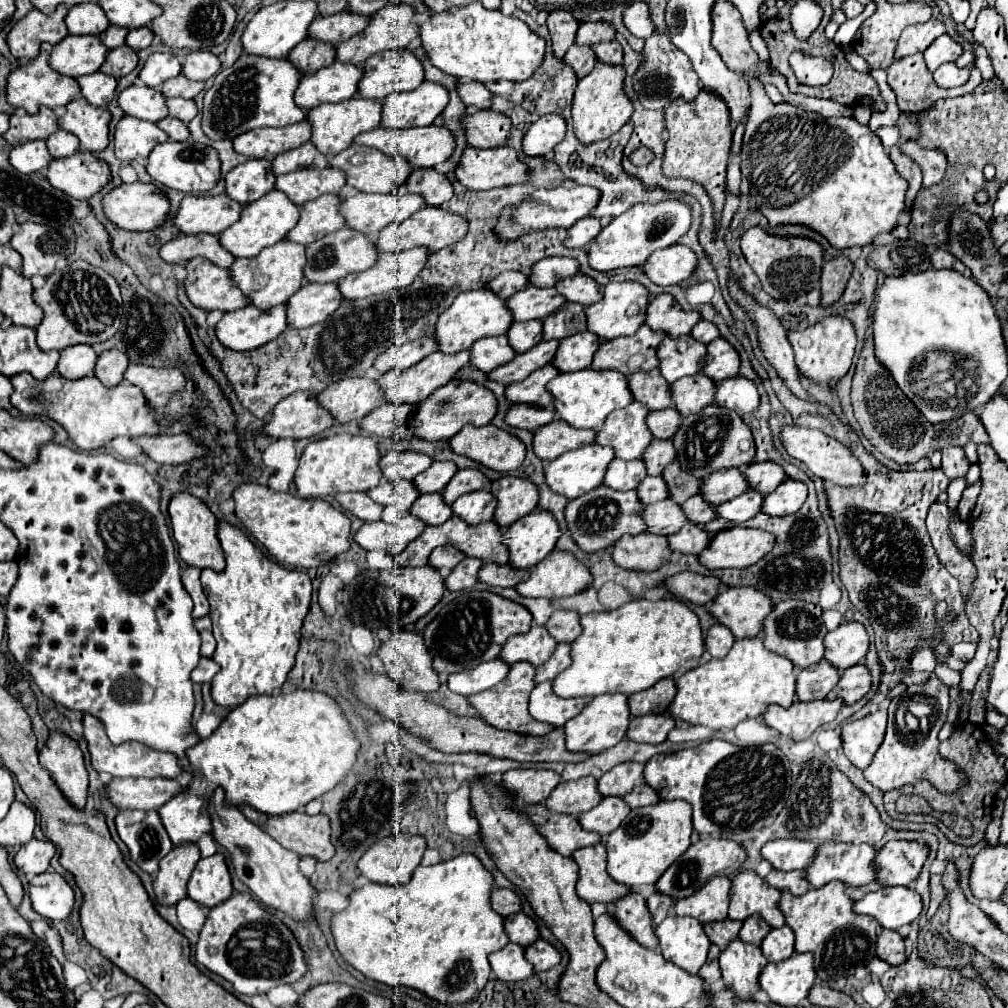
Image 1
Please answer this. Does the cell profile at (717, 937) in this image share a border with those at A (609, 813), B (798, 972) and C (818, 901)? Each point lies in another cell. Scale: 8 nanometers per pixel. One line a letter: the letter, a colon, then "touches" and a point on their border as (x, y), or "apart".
A: apart
B: apart
C: apart

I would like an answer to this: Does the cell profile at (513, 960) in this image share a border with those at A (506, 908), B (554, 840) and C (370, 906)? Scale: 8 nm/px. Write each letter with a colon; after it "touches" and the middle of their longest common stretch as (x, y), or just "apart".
A: apart
B: apart
C: touches (494, 951)

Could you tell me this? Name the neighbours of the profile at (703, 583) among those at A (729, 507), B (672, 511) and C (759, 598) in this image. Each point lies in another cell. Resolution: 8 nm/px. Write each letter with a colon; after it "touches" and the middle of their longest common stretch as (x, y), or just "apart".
A: apart
B: apart
C: touches (711, 600)

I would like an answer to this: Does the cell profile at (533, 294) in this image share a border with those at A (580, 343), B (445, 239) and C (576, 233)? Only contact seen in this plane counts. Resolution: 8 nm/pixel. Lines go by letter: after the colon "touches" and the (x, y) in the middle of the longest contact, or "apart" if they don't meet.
A: apart
B: apart
C: apart

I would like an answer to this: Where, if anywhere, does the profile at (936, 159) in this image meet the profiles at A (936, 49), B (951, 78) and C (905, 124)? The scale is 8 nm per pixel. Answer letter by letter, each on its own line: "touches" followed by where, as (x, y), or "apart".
A: apart
B: apart
C: touches (908, 142)

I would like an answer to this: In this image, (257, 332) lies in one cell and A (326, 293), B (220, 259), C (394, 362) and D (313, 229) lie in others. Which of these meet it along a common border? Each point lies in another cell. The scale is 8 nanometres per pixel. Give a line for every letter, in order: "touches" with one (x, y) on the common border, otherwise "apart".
A: touches (286, 315)
B: apart
C: apart
D: apart

